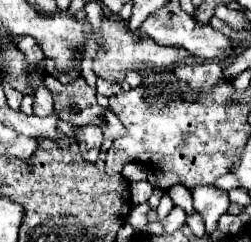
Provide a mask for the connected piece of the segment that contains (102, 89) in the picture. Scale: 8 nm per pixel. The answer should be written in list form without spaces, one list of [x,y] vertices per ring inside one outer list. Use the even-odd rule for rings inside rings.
[[[98,79],[98,85],[96,85],[96,91],[100,95],[106,95],[106,97],[112,97],[112,95],[118,95],[122,91],[122,87],[118,83],[108,83],[106,79]]]

